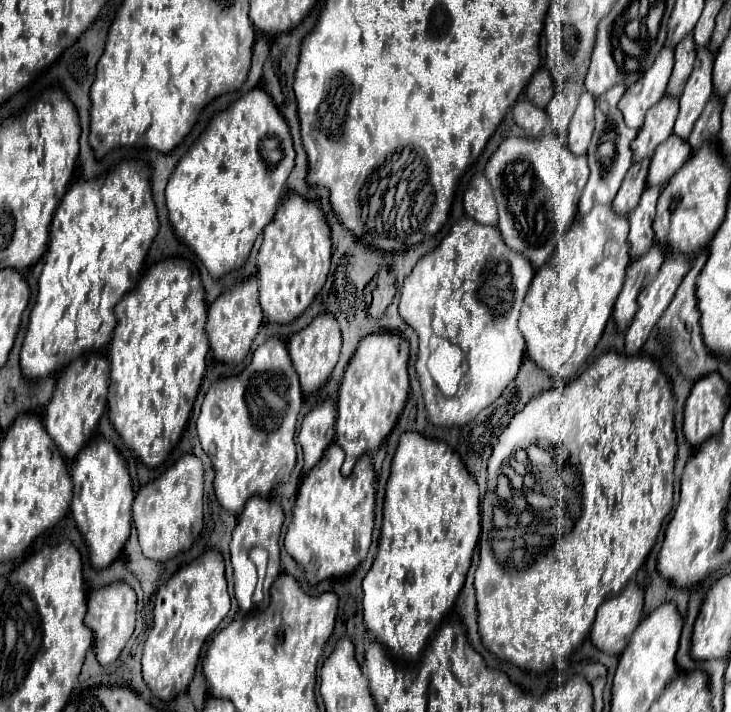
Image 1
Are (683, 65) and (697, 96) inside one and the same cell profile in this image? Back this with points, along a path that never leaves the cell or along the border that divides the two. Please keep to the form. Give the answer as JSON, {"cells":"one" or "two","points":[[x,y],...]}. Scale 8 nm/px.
{"cells":"two","points":[[680,96],[682,95],[685,83],[689,80],[690,74],[692,73],[696,61],[696,48]]}

